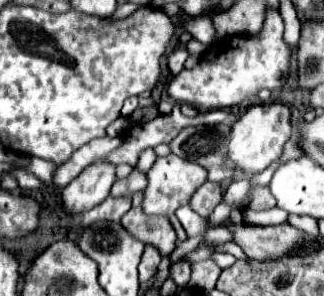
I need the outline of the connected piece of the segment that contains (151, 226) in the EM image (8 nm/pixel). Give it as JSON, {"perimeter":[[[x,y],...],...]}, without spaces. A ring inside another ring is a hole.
{"perimeter":[[[134,207],[134,209],[130,209],[124,215],[122,225],[136,239],[140,239],[142,243],[158,247],[162,255],[168,255],[168,253],[174,251],[176,231],[170,225],[168,217],[162,217],[162,215],[144,215],[142,207]]]}

